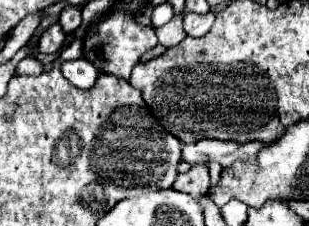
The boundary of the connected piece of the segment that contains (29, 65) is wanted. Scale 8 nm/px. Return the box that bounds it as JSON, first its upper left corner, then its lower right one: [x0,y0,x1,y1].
[16,57,44,76]

